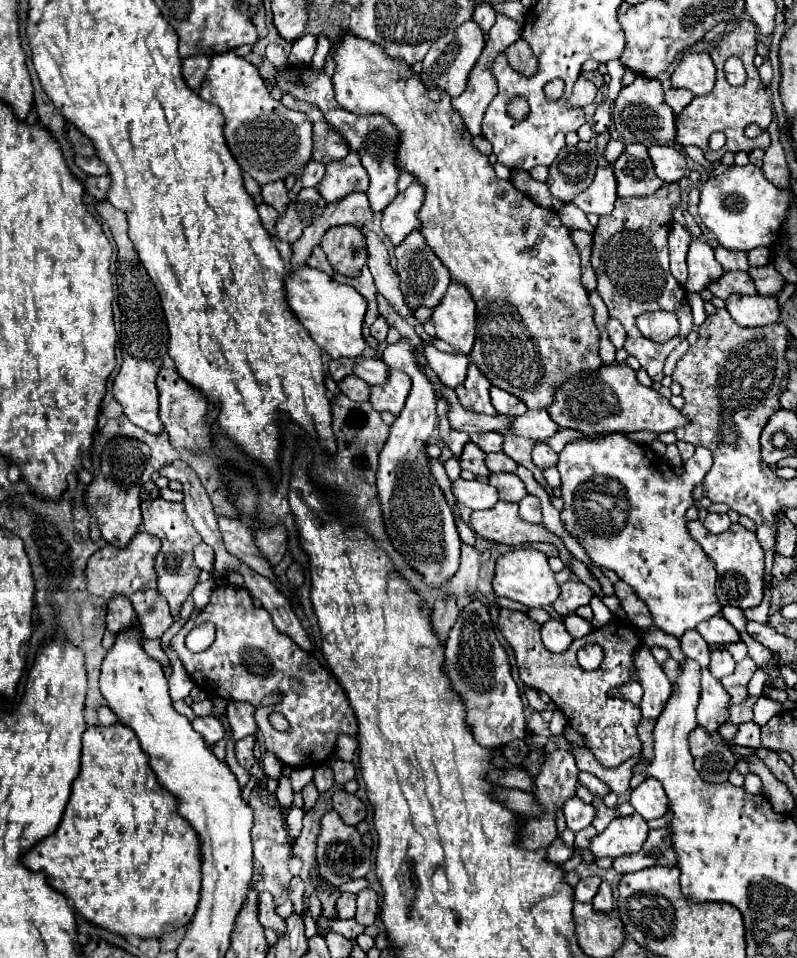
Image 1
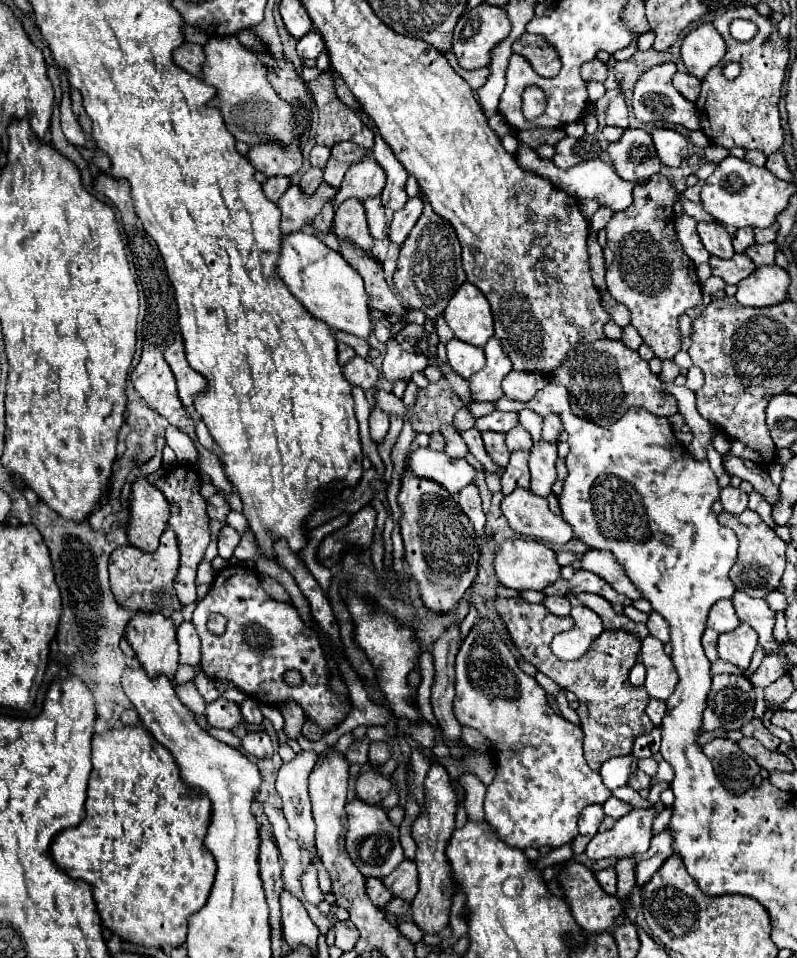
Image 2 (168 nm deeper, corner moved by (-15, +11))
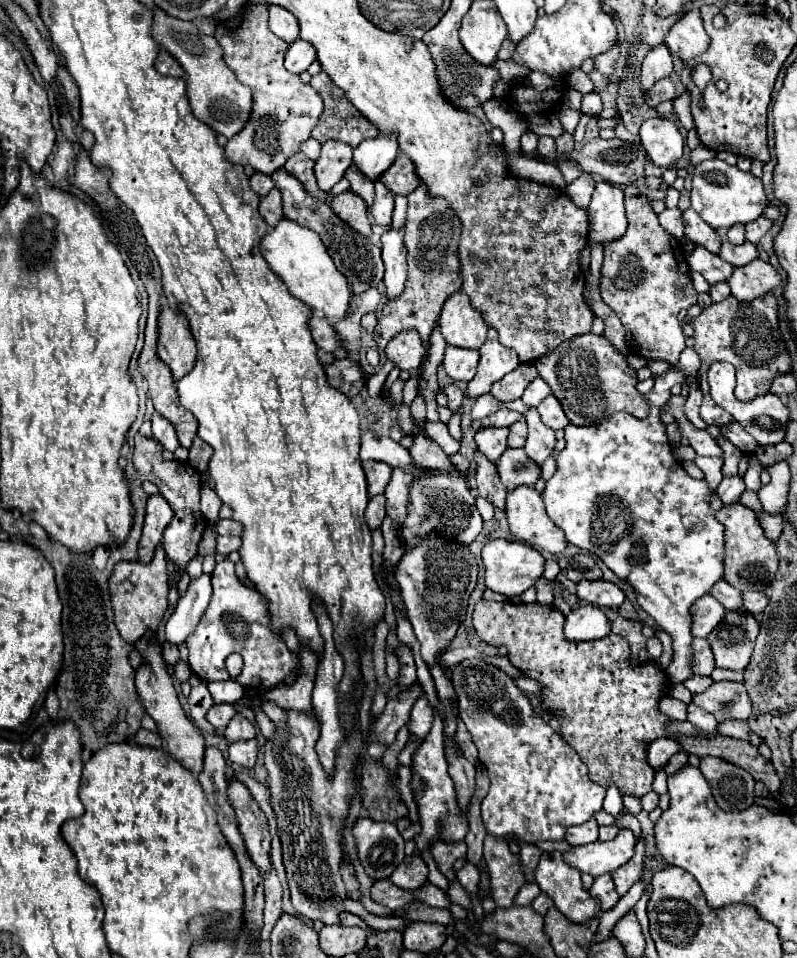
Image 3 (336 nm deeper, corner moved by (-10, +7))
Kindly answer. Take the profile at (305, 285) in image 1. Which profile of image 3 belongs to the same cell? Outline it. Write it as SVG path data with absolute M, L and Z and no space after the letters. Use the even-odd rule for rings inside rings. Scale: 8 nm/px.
M282 218L272 230L264 234L260 252L270 268L284 280L292 296L300 298L312 310L322 312L328 320L342 320L342 316L346 316L352 292L346 284L346 278L336 270L316 232L310 232L310 228L304 228L294 220Z

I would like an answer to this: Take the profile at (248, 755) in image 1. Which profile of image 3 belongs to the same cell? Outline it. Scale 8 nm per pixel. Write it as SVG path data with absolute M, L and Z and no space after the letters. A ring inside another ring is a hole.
M240 740L230 744L230 760L242 768L254 768L258 756L256 740Z

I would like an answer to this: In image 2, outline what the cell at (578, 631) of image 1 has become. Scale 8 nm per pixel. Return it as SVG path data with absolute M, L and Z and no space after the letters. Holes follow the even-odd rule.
M575 606L571 610L575 628L555 636L551 650L561 660L579 660L589 648L591 640L603 632L601 618L587 606Z

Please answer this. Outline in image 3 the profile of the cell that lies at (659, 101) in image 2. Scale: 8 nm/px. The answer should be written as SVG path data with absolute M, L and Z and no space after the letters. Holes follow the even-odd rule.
M666 44L654 46L642 62L642 72L640 72L642 90L648 92L654 86L654 82L658 82L664 76L670 76L670 72L672 72L672 54L668 46Z

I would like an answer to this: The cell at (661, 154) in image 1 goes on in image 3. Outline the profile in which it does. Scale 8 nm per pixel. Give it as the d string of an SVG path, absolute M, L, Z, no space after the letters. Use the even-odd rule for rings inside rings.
M650 118L640 126L640 140L646 156L656 164L670 168L682 156L684 138L678 124L666 118Z

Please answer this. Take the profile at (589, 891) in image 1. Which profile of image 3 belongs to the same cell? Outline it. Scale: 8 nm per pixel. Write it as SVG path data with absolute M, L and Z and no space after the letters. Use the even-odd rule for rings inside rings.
M602 874L598 878L594 878L594 884L588 890L598 902L600 902L600 912L606 912L610 908L616 906L616 902L620 900L620 894L614 888L614 880L610 874Z

